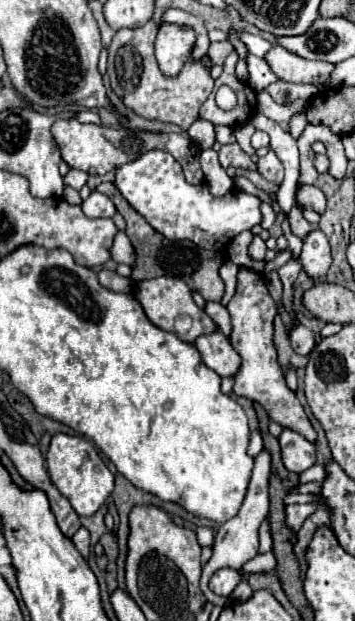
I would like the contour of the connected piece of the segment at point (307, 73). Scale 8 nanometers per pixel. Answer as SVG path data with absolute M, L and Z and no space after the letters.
M274 45L270 49L270 53L266 53L266 63L272 69L272 73L282 81L312 83L312 85L318 85L320 89L324 89L324 85L334 69L332 63L302 59L302 57L282 49L280 45Z

